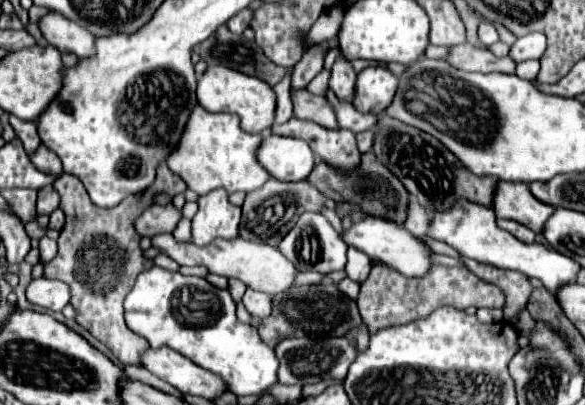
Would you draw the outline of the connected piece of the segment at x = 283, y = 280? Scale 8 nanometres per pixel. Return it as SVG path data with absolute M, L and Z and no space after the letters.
M157 234L153 238L153 246L161 248L179 266L205 266L211 274L225 276L225 278L237 278L247 288L259 290L265 294L281 294L283 290L289 290L293 286L293 278L297 272L295 266L291 266L291 262L287 262L287 258L283 258L283 254L279 254L275 246L257 244L257 242L249 242L243 238L215 240L207 246L195 246L193 242L177 242L173 234Z

